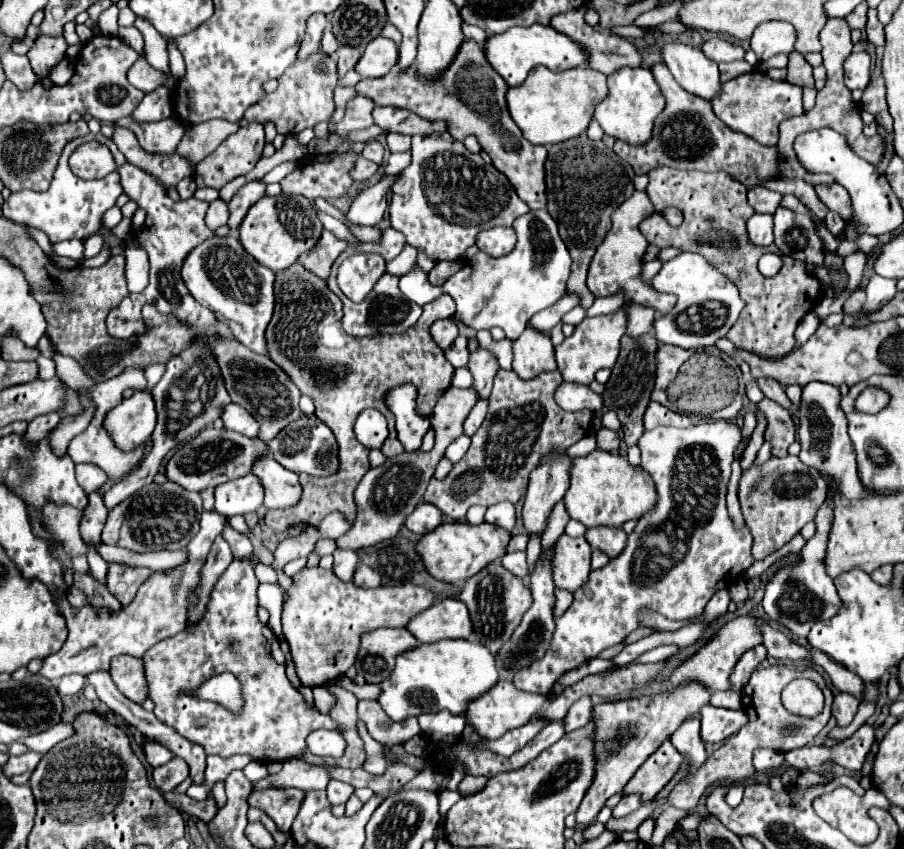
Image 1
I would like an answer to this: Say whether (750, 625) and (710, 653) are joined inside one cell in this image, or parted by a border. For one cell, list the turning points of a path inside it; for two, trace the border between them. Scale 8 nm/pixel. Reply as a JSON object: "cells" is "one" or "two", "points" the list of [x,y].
{"cells":"one","points":[[713,658]]}

